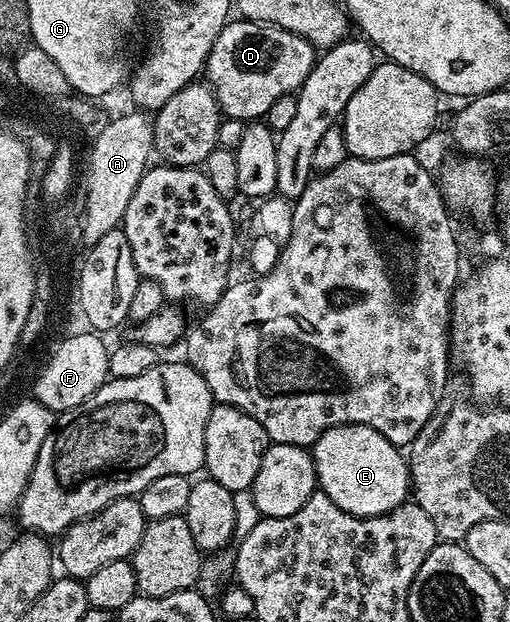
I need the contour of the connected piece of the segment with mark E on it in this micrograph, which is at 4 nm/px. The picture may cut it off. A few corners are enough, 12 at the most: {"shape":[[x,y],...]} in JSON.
{"shape":[[369,425],[313,444],[318,490],[358,519],[408,502],[404,452]]}

